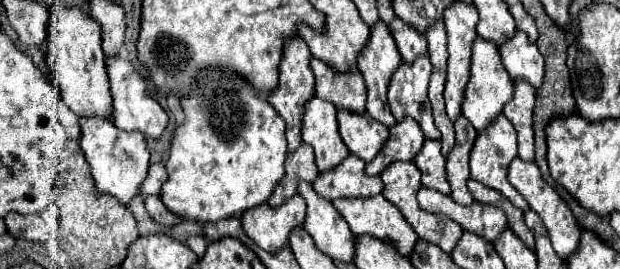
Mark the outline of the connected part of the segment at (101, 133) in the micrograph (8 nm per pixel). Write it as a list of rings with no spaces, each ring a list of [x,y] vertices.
[[[79,118],[81,126],[81,150],[85,152],[87,162],[91,164],[91,174],[97,190],[115,196],[121,204],[129,204],[129,200],[139,192],[139,184],[145,180],[149,168],[149,150],[145,144],[145,136],[139,130],[125,132],[113,124],[109,118]]]

